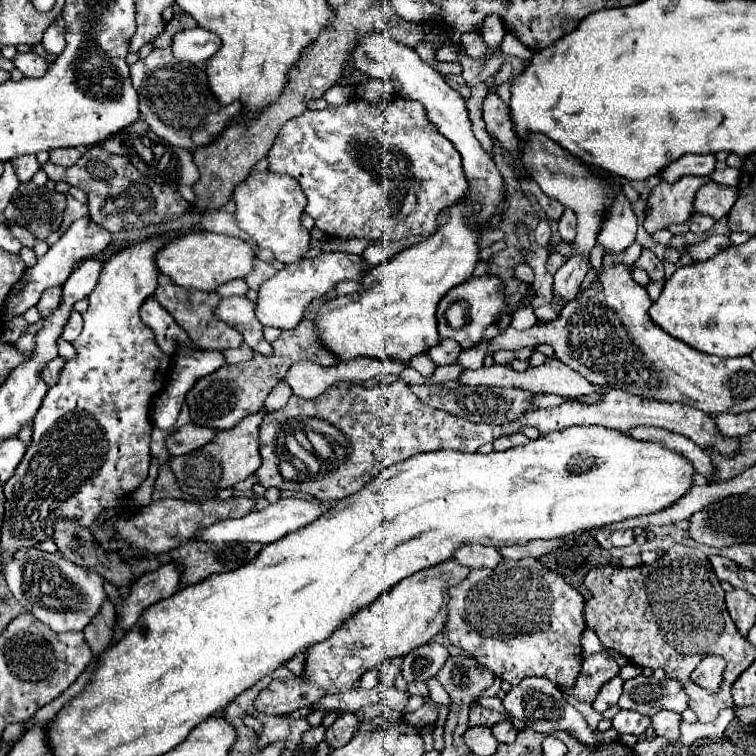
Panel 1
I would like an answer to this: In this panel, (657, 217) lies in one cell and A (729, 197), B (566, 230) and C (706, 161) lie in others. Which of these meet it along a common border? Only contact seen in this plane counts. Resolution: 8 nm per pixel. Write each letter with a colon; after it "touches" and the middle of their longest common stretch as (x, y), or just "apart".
A: touches (696, 192)
B: apart
C: touches (684, 176)

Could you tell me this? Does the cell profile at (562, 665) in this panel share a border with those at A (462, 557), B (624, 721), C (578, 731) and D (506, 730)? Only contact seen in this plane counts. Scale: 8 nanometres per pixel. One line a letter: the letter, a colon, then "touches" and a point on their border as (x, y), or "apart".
A: touches (489, 568)
B: apart
C: touches (540, 677)
D: apart

